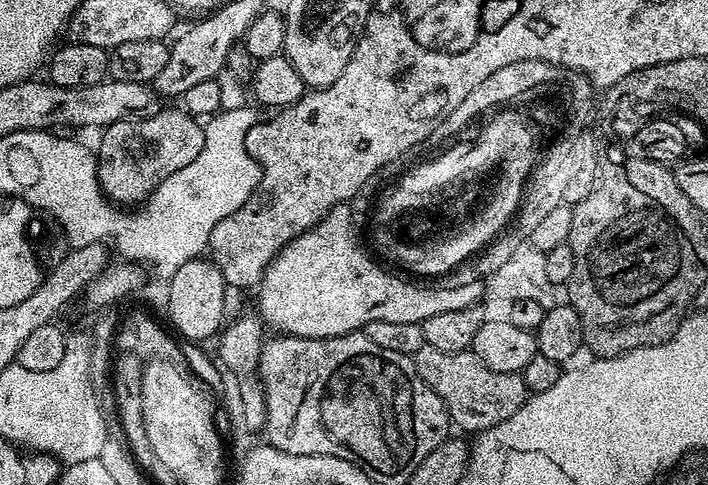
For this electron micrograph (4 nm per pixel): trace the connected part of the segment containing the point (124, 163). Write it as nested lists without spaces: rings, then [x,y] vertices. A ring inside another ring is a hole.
[[[161,107],[158,114],[141,120],[114,122],[103,129],[98,146],[101,189],[117,206],[136,206],[170,174],[190,166],[202,154],[204,124],[179,107]]]

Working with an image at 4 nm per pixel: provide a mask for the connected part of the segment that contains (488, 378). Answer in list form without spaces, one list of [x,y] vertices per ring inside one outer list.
[[[423,344],[414,361],[422,381],[445,404],[451,423],[469,434],[485,432],[490,426],[498,426],[498,422],[506,422],[506,418],[524,405],[530,395],[521,373],[490,370],[490,366],[483,364],[470,350],[446,354],[434,350],[434,346]]]

